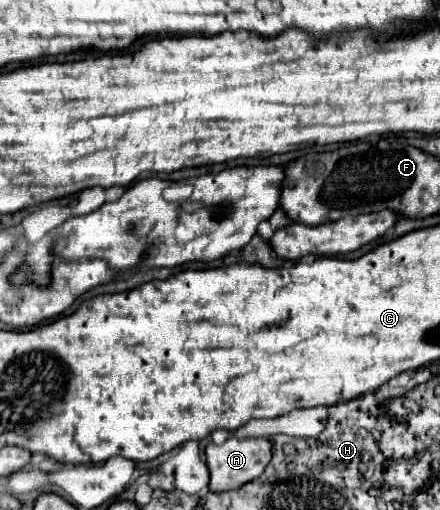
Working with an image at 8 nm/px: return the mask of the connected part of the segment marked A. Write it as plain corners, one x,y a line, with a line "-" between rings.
228,437
222,445
206,445
206,463
210,469
210,489
212,491
230,491
238,489
244,483
256,479
272,459
272,443
268,439
236,439

